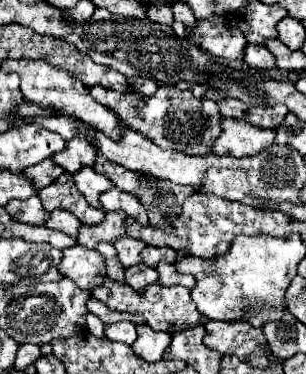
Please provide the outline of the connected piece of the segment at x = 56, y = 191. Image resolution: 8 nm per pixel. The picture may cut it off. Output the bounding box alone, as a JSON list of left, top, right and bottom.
[39,172,105,224]

